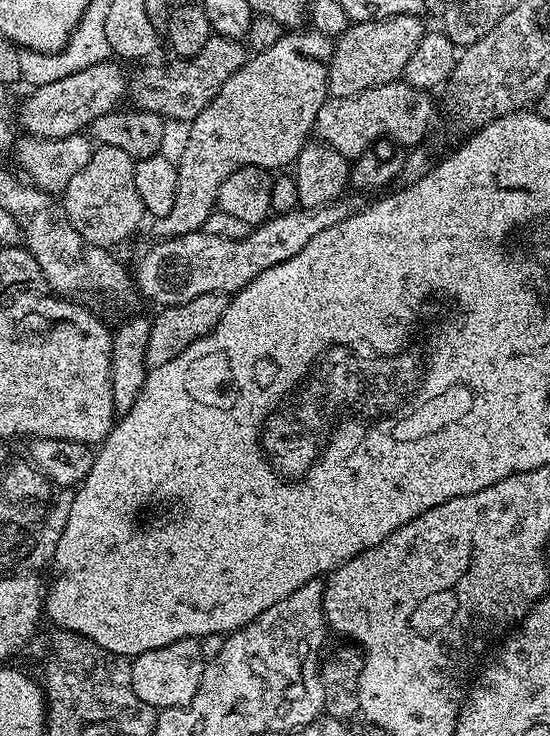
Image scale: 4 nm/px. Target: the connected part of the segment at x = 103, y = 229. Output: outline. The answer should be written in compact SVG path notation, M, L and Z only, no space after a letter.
M99 146L93 151L90 162L70 178L70 186L62 193L62 203L74 230L82 234L84 243L95 248L111 249L127 236L136 232L136 227L146 220L142 198L134 187L134 166L136 161L123 150L114 146Z

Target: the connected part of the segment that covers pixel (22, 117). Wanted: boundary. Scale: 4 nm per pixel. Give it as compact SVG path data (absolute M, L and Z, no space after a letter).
M105 62L86 66L86 70L78 70L66 78L58 78L58 82L42 84L31 89L32 92L18 108L18 124L30 136L42 138L66 138L83 133L94 118L102 118L102 114L117 111L121 107L120 99L125 99L130 88L130 80L119 68L119 63Z

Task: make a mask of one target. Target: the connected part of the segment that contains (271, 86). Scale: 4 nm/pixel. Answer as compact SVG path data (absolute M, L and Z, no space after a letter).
M315 30L289 31L270 50L262 50L249 55L244 65L237 70L218 90L212 104L202 110L187 125L188 141L178 155L178 198L174 202L174 210L170 214L159 217L155 221L157 237L184 236L188 232L199 232L204 227L206 218L216 208L218 190L222 190L222 182L234 174L234 170L242 170L246 166L284 170L295 165L298 154L304 145L309 143L313 135L318 110L322 110L324 101L329 99L328 63L332 60L334 44L329 37Z

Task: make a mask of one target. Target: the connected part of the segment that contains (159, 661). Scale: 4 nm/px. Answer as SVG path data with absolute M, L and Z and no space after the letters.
M196 638L170 642L170 646L158 646L158 650L146 650L146 654L131 657L132 669L130 678L134 682L134 694L142 698L157 710L165 708L181 708L198 694L198 686L202 682L202 674L206 663L206 655L200 649L201 641Z

